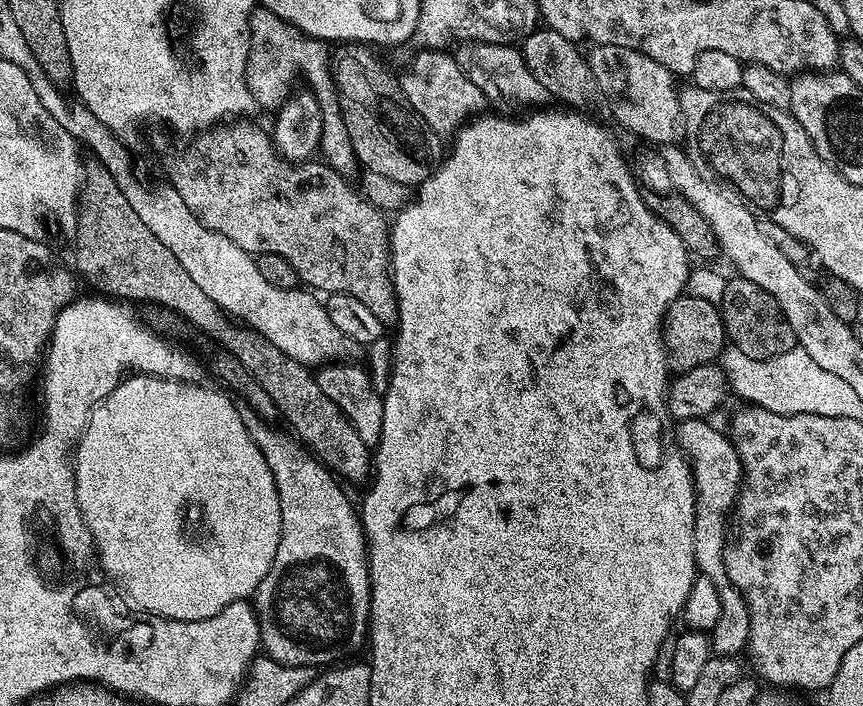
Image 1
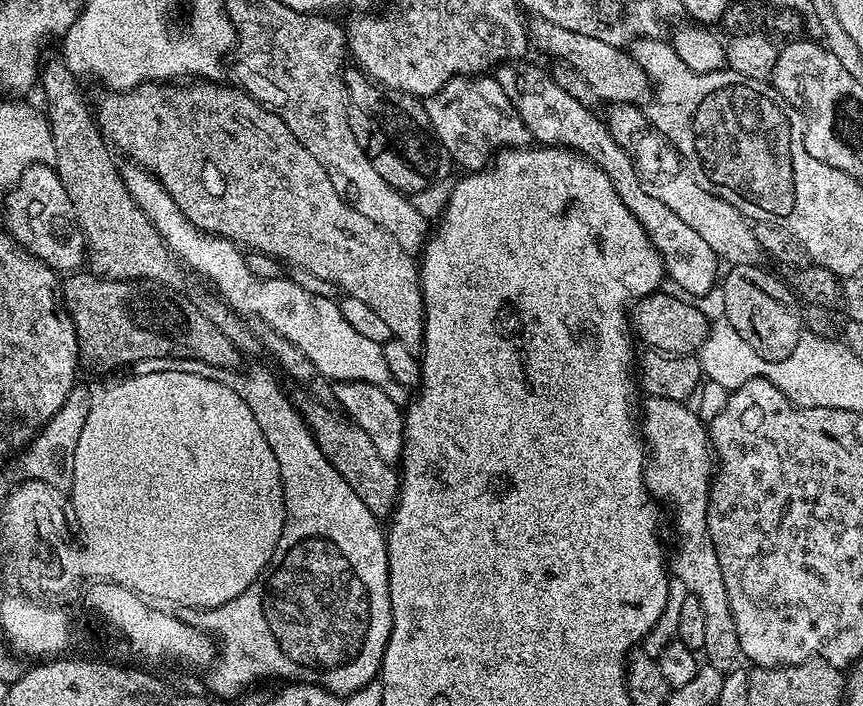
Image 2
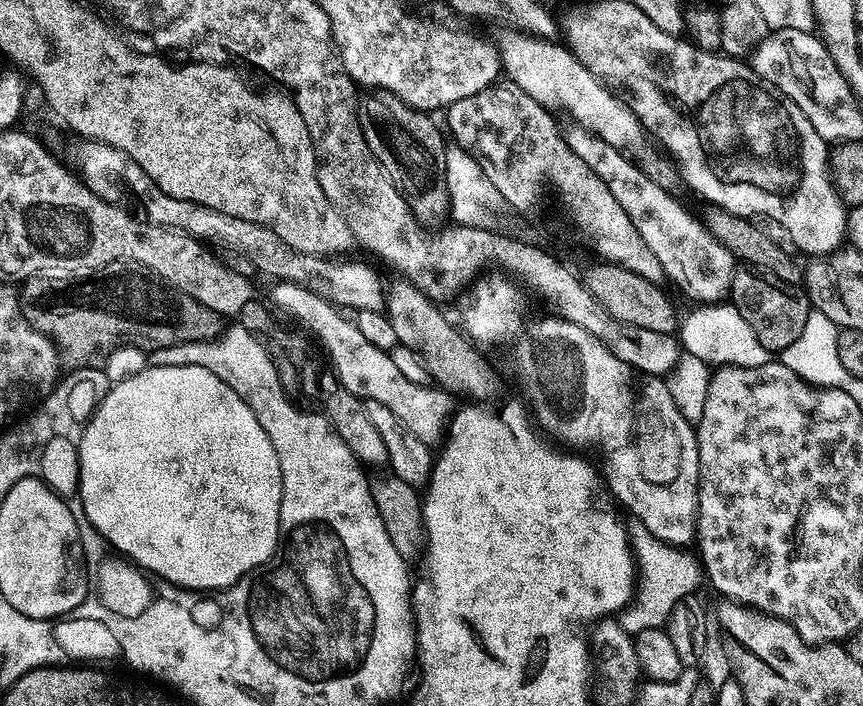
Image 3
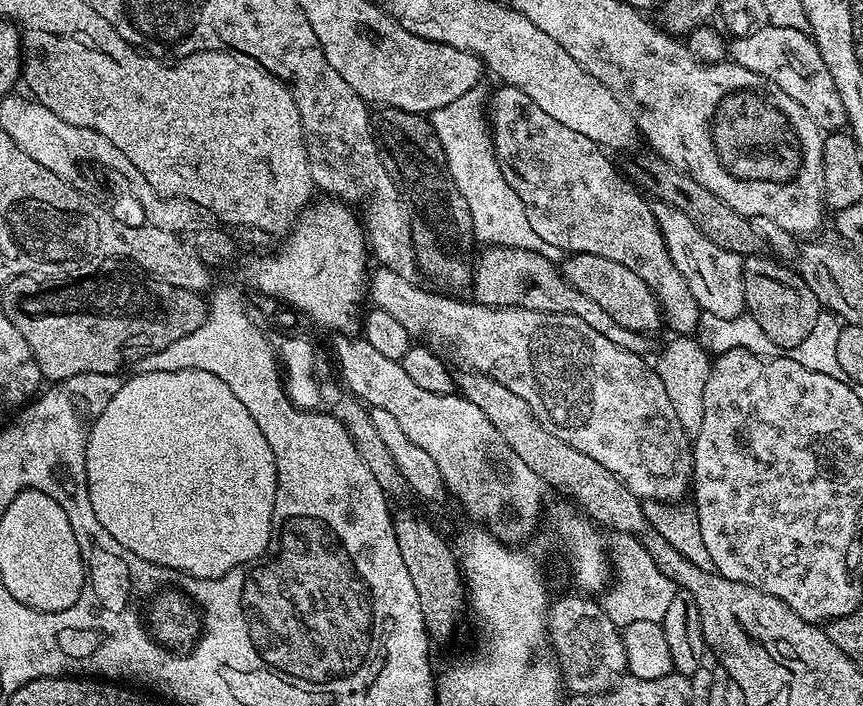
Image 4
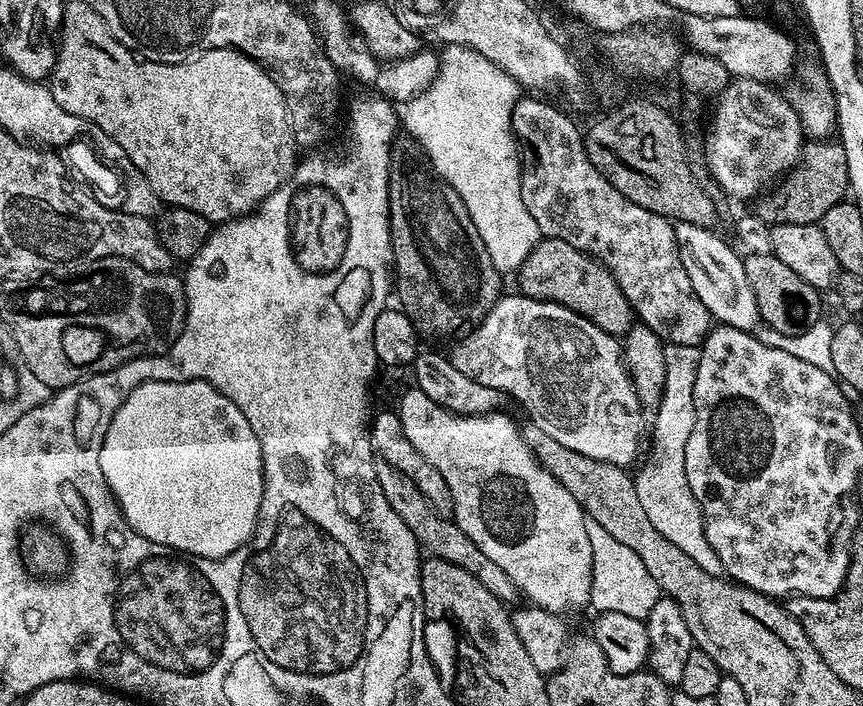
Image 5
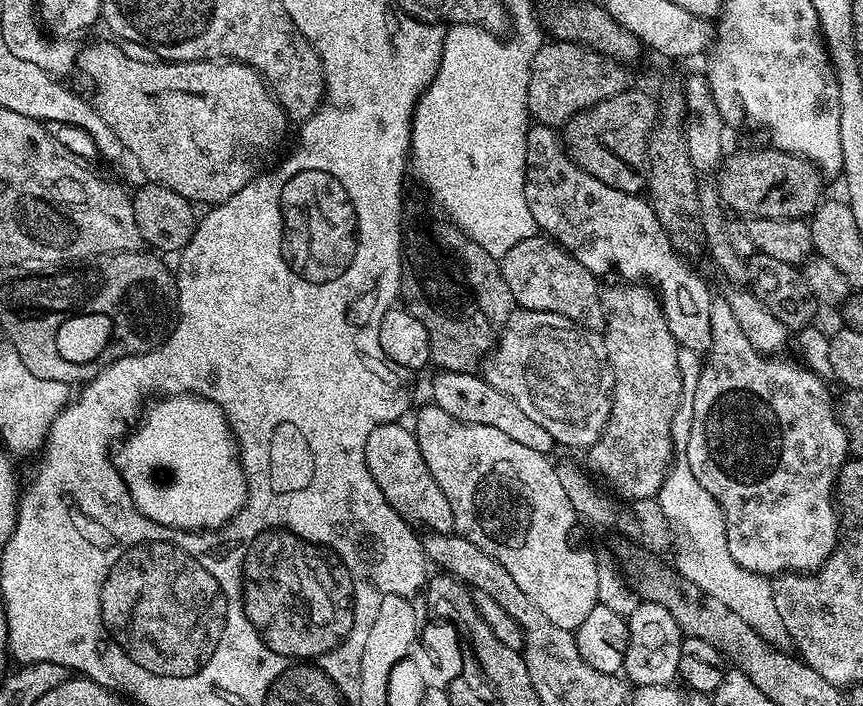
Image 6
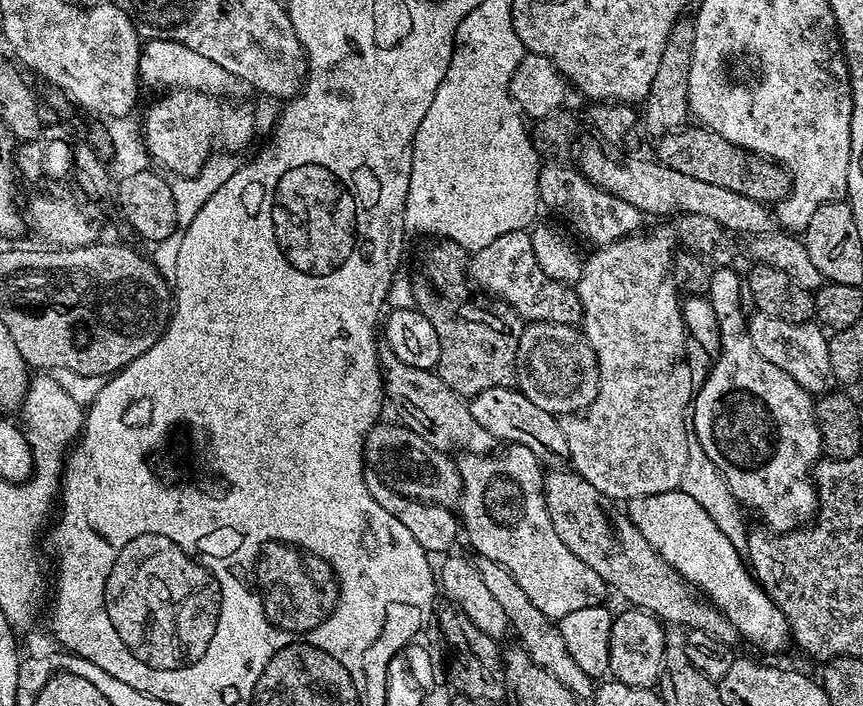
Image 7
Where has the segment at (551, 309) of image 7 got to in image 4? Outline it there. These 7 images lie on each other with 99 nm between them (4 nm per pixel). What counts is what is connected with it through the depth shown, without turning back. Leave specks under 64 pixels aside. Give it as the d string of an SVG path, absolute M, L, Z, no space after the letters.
M573 253L563 266L565 279L578 291L599 304L614 320L628 330L650 334L662 324L662 309L656 296L646 286L646 282L638 277L634 271L627 269L614 259L603 258L602 255Z

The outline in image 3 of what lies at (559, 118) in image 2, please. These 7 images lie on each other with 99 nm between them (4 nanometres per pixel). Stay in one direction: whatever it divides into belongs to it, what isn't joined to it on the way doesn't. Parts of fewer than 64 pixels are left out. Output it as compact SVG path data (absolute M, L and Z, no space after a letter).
M568 122L562 128L566 146L606 182L610 194L614 194L618 206L626 210L630 222L634 222L634 230L642 234L642 242L650 246L654 258L662 266L665 277L673 280L690 299L701 305L723 301L732 290L732 274L738 264L731 252L714 238L703 219L695 220L678 201L674 200L671 191L664 190L651 181L640 165L620 152L609 142L595 136L590 130L575 122Z

